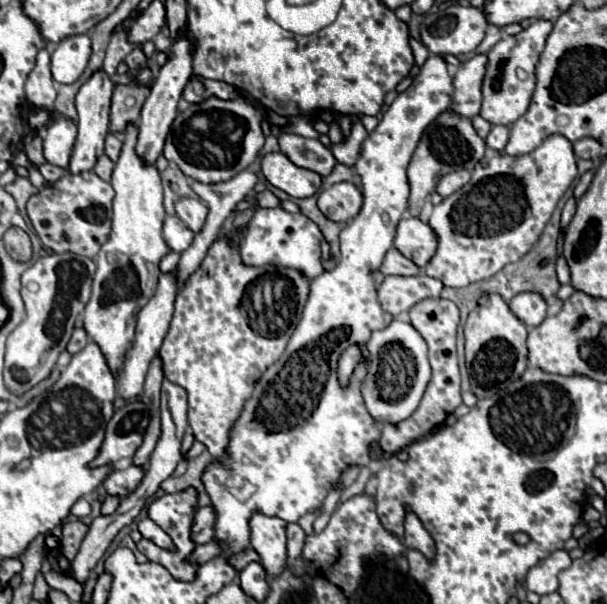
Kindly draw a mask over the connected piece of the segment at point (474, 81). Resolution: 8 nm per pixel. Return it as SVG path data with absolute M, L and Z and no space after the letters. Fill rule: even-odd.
M486 53L474 55L468 63L462 63L454 75L452 107L468 119L480 111L480 79L484 79L484 63L488 63Z

